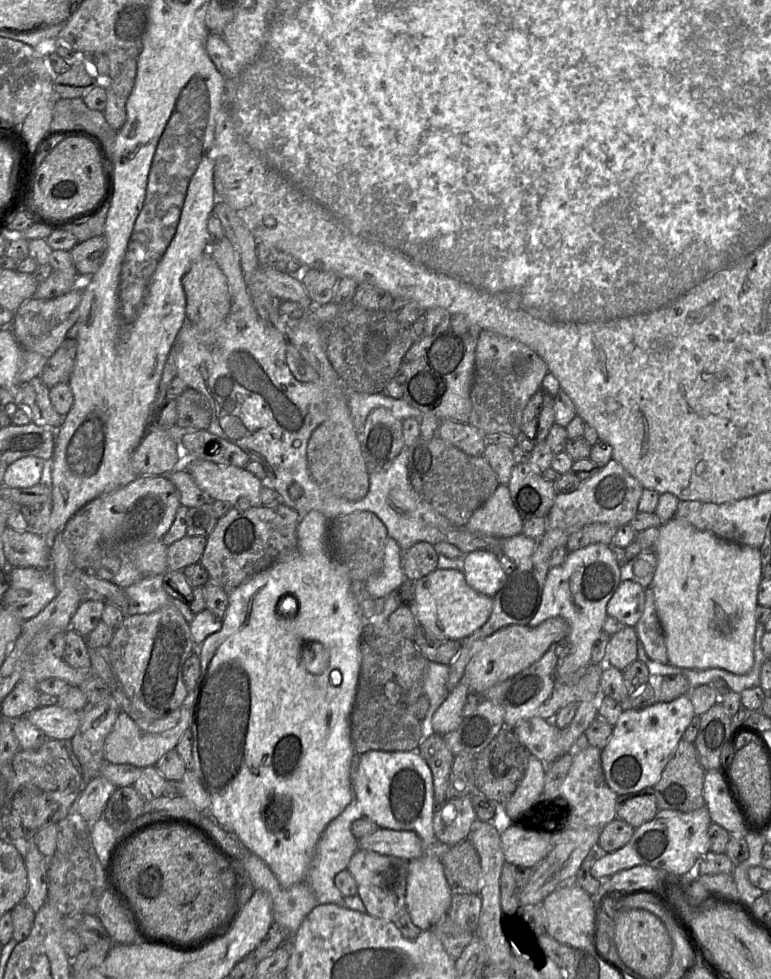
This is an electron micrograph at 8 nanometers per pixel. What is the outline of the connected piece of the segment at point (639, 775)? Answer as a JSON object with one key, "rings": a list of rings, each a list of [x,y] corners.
{"rings":[[[687,695],[670,702],[656,702],[643,710],[624,709],[601,753],[602,768],[609,787],[619,796],[653,787],[660,780],[695,715]]]}

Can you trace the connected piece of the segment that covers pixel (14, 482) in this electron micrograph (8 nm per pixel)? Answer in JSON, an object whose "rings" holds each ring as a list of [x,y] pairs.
{"rings":[[[28,456],[20,458],[8,465],[3,485],[11,488],[29,488],[40,483],[44,460]]]}

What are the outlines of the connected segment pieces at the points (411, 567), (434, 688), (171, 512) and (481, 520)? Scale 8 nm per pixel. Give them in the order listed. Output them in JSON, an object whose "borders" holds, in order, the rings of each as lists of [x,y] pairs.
{"borders":[[[[418,542],[402,554],[402,567],[406,578],[417,581],[437,569],[439,554],[432,544]]],[[[428,661],[424,678],[423,695],[429,698],[430,706],[425,719],[422,721],[423,734],[433,732],[432,717],[449,694],[447,681],[450,673],[450,665]]],[[[168,476],[136,477],[127,485],[102,495],[82,507],[62,530],[75,566],[94,573],[107,557],[125,558],[143,544],[161,540],[181,506],[179,493]]],[[[499,484],[465,526],[471,532],[500,539],[521,534],[523,520],[514,507],[508,486]]]]}

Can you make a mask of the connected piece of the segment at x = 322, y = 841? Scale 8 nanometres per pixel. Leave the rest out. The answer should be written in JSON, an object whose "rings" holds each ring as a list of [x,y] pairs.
{"rings":[[[354,751],[350,767],[351,802],[323,831],[315,847],[303,882],[313,891],[319,904],[335,904],[338,906],[345,906],[350,910],[365,913],[366,908],[358,894],[343,897],[340,890],[335,885],[335,876],[340,871],[347,869],[351,857],[358,849],[358,839],[351,832],[351,825],[355,820],[363,817],[355,792],[355,778],[359,760],[360,755]]]}

